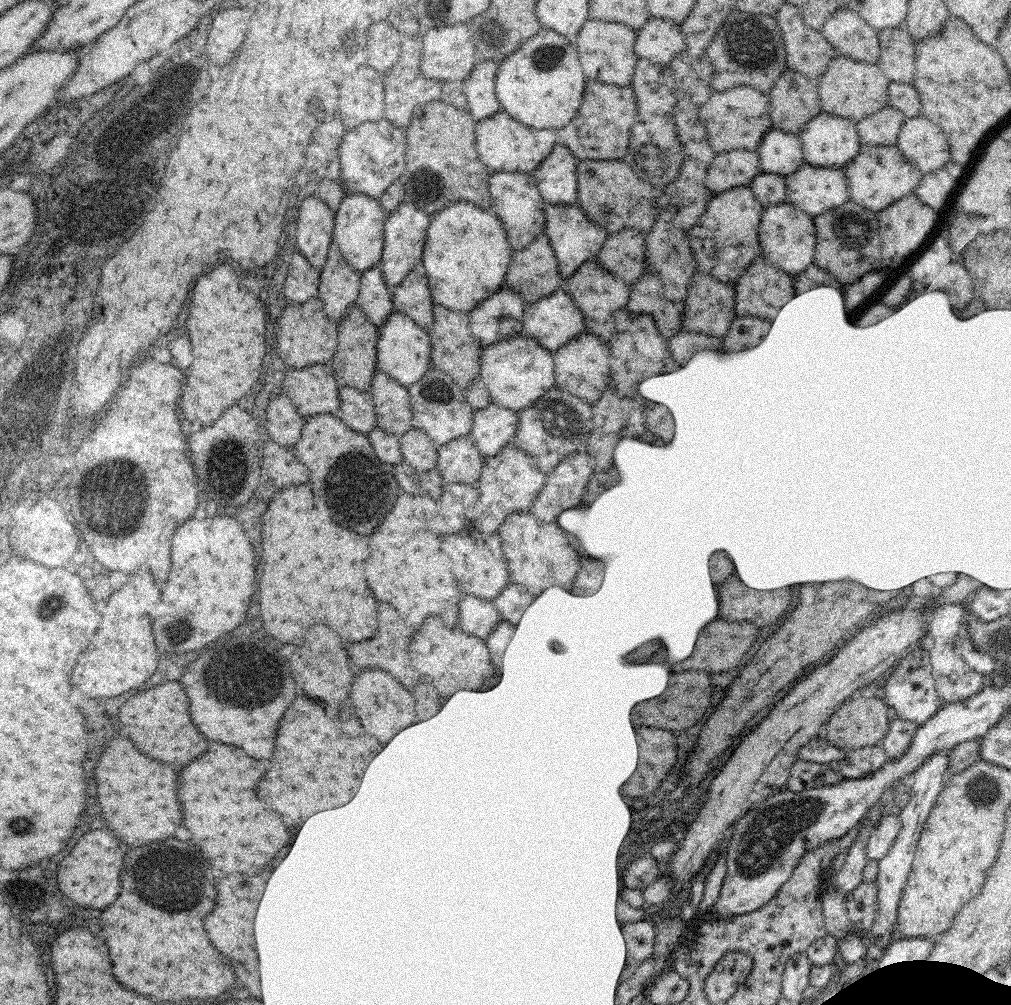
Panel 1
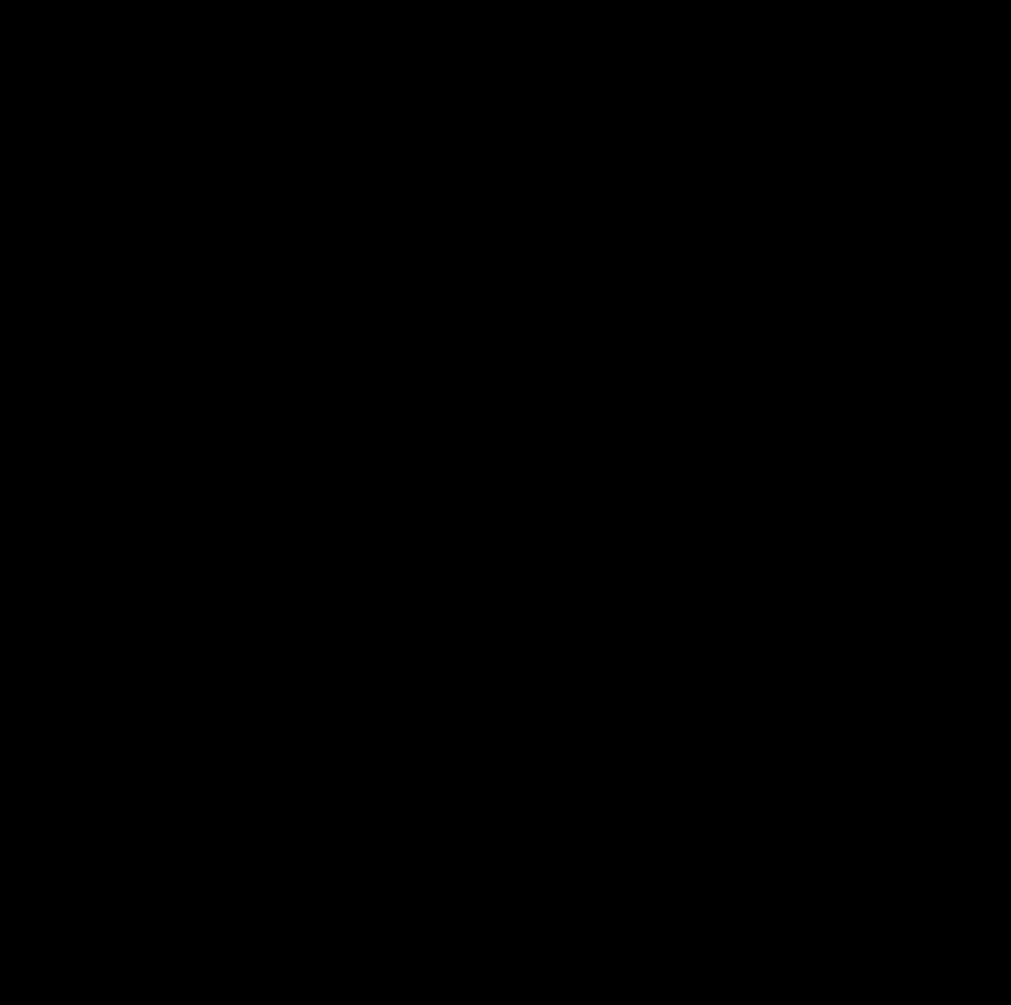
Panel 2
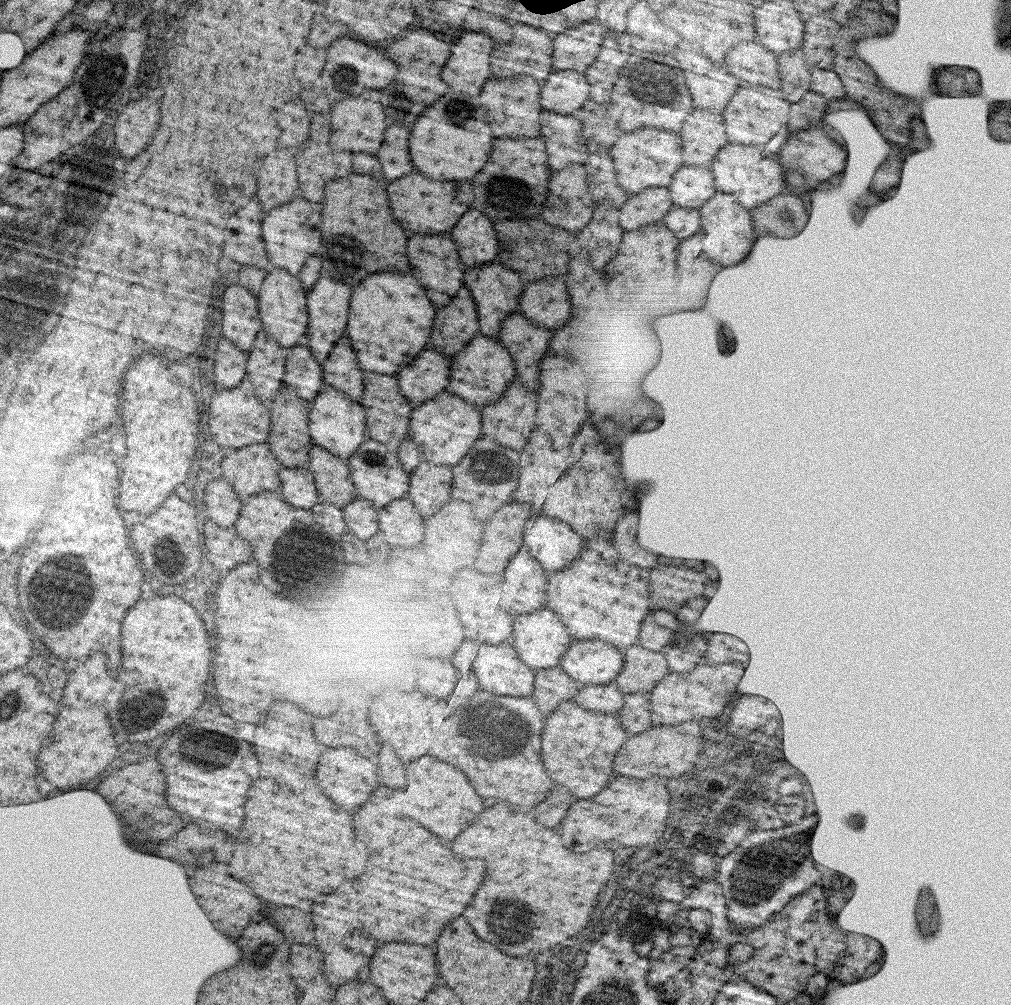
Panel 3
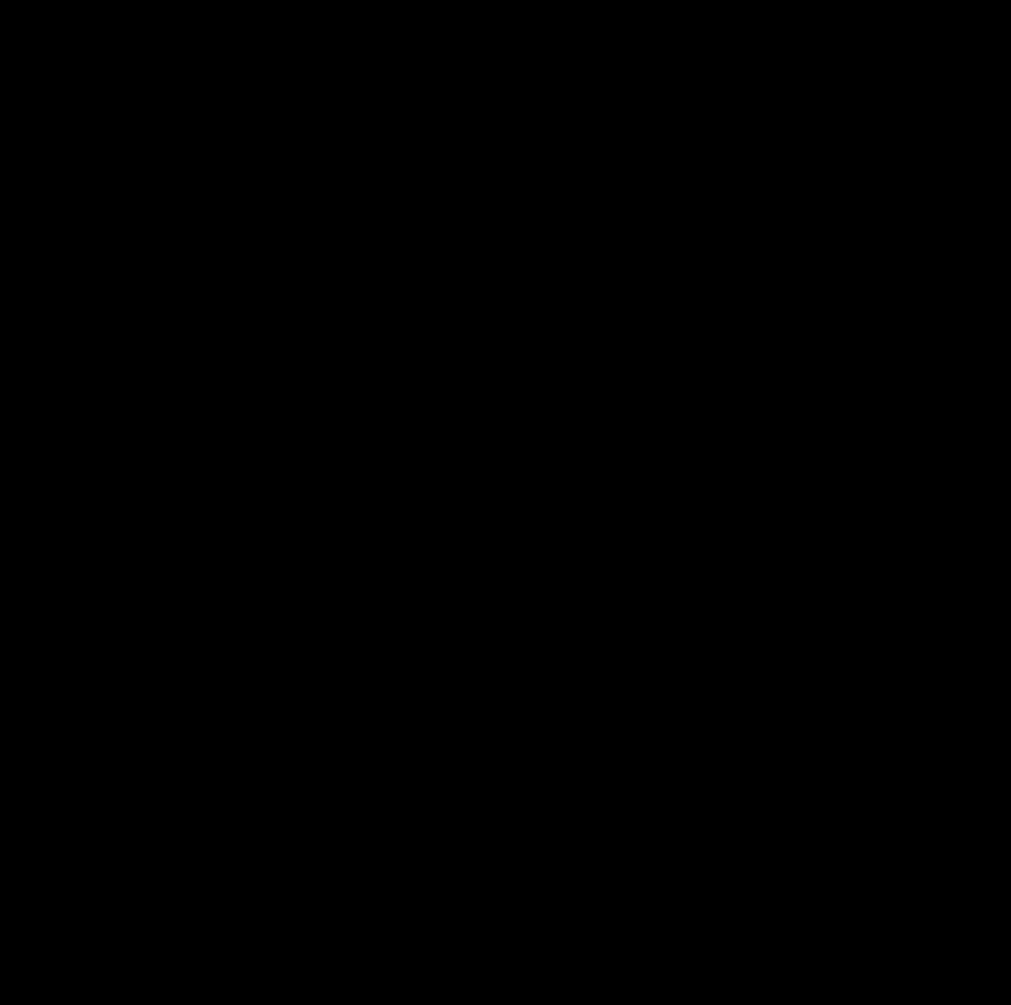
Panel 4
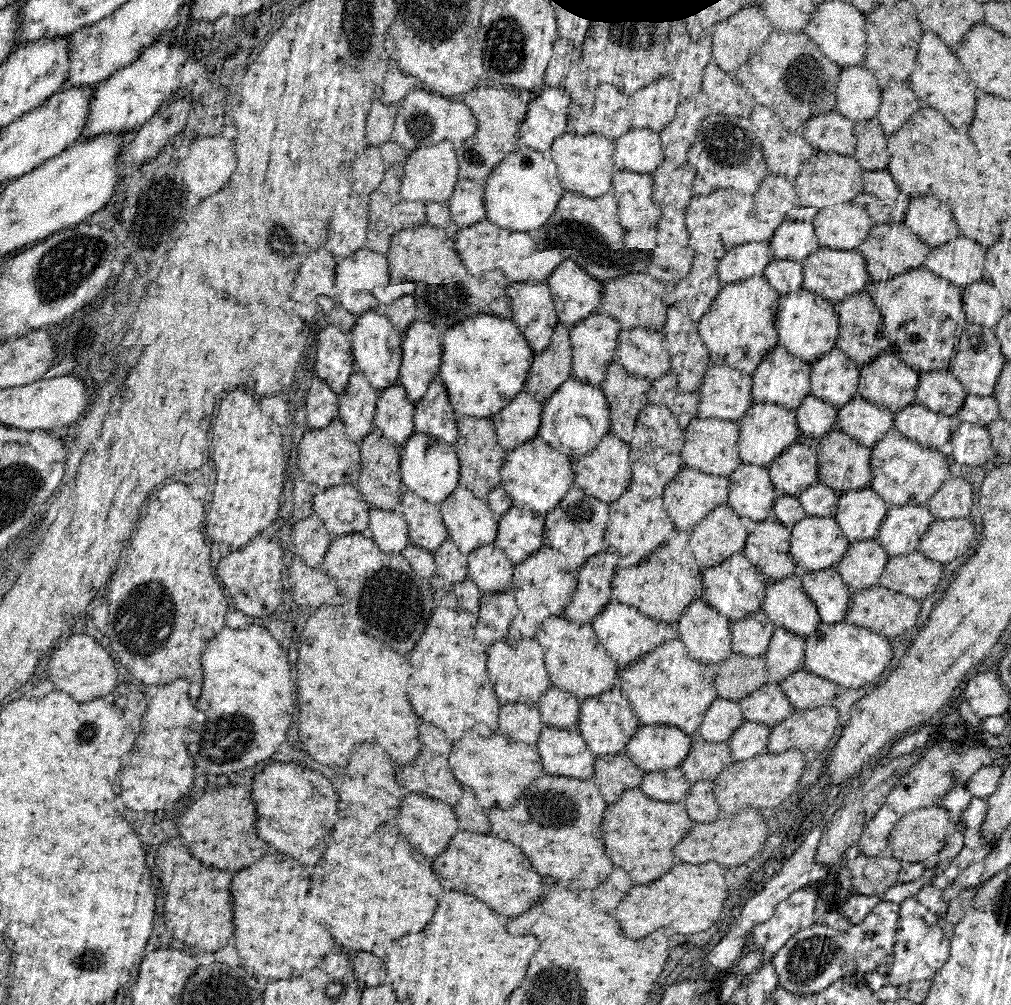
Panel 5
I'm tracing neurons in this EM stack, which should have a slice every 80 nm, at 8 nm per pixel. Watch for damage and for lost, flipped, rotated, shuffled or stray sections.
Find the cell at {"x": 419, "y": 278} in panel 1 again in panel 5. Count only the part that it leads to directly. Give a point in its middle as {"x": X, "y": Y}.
{"x": 434, "y": 416}

